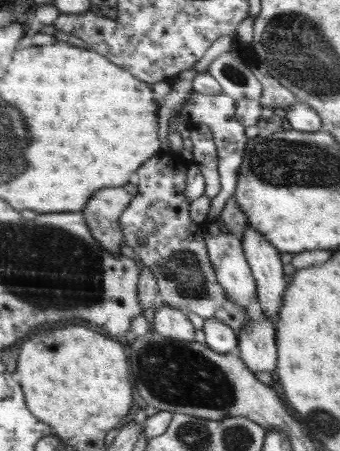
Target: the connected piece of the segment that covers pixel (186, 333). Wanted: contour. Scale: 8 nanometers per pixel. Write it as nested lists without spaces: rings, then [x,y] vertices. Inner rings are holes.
[[[164,303],[155,308],[153,327],[163,337],[182,341],[192,341],[194,338],[194,328],[188,316],[180,309],[172,308]]]

